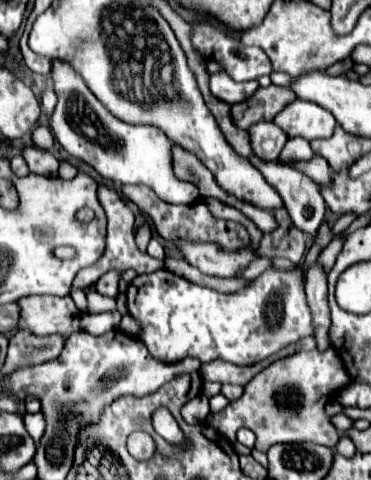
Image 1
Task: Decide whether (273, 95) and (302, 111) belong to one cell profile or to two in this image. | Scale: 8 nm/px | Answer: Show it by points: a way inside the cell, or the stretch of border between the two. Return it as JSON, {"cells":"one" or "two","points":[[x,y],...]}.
{"cells":"two","points":[[274,121],[277,114],[297,98]]}

